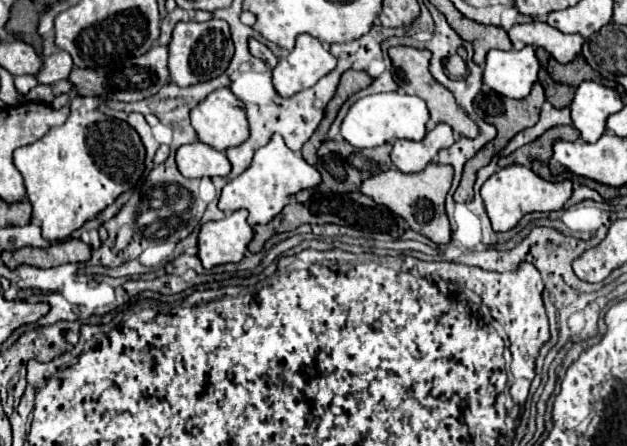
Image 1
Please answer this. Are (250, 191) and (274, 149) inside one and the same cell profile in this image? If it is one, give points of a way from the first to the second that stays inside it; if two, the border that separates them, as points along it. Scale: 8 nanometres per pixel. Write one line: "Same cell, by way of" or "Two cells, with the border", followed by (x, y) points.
Same cell, by way of (265, 171)

